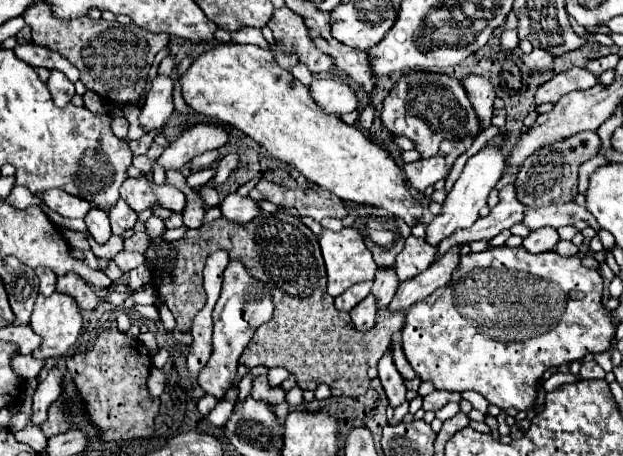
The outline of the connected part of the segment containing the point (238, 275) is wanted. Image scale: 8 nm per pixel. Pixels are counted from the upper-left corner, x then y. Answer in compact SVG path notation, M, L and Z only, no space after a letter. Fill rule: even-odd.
M236 259L230 261L226 271L224 271L220 299L218 299L214 313L212 313L212 317L214 317L212 355L198 375L198 383L206 393L212 393L218 399L226 393L226 389L230 387L230 383L236 375L238 357L242 355L242 351L250 343L254 331L260 325L264 325L266 321L270 321L272 311L274 311L274 303L272 303L270 289L262 281L258 281L256 277L246 273L246 267L242 265L242 261L236 261Z

